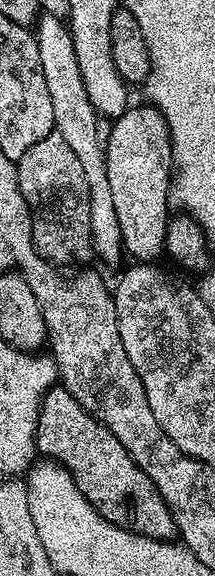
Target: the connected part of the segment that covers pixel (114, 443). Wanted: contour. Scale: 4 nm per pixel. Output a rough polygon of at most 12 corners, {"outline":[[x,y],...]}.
{"outline":[[59,384],[36,449],[118,528],[177,537],[154,480]]}

